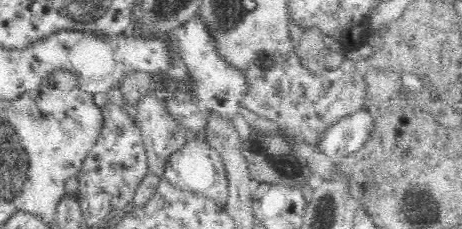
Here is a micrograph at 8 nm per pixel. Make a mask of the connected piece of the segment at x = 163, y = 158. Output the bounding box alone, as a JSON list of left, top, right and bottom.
[134,93,187,180]

